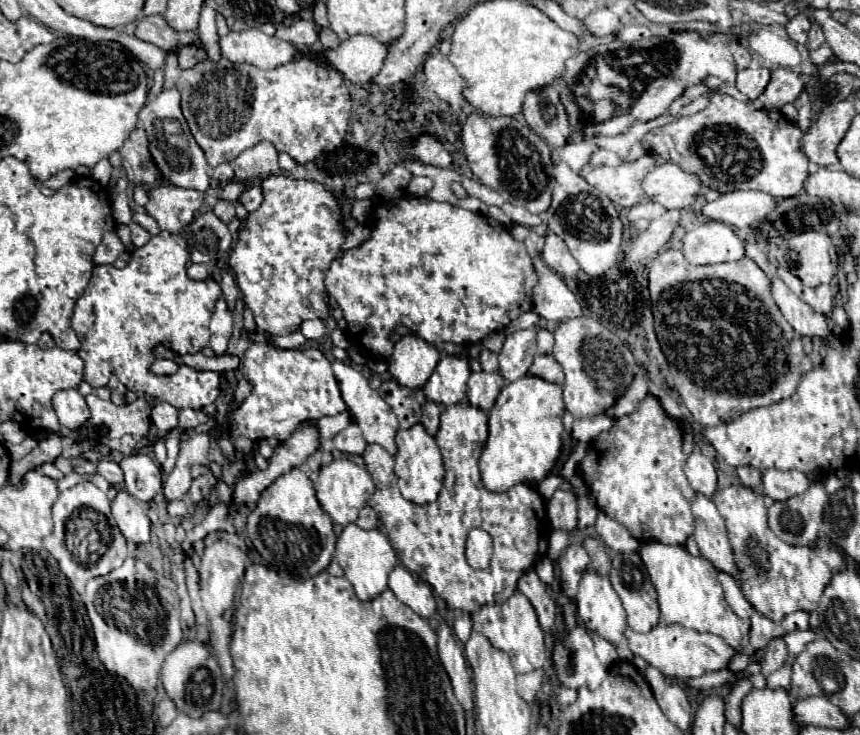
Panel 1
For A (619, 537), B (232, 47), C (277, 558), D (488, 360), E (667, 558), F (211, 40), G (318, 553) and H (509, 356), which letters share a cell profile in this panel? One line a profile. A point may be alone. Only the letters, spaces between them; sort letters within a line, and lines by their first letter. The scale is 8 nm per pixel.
A
B
C G
D
E
F
H

